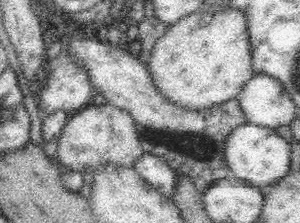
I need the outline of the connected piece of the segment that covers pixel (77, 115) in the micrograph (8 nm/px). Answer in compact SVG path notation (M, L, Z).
M109 102L99 106L89 103L69 115L60 134L56 152L63 166L77 169L80 173L83 170L92 173L97 165L109 161L117 165L133 165L145 153L141 147L140 134L137 133L135 117L128 110Z

